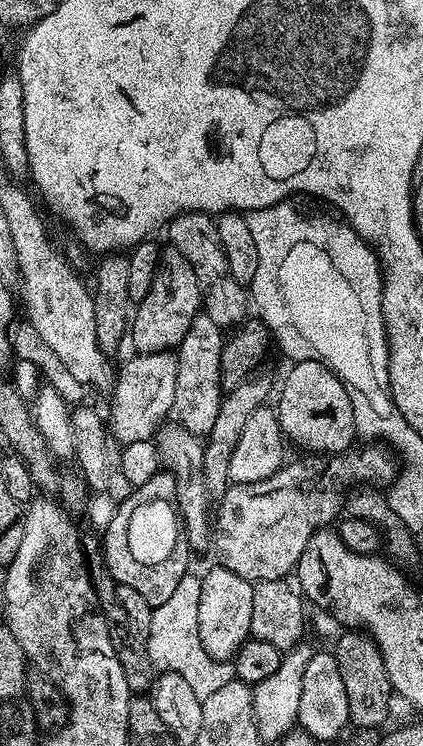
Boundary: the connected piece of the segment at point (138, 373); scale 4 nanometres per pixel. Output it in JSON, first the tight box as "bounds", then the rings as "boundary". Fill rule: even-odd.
{"bounds":[110,351,178,445],"boundary":[[[171,351],[132,354],[121,368],[119,365],[110,389],[110,432],[119,445],[152,440],[159,433],[162,420],[173,411],[174,382],[178,382],[178,366]]]}

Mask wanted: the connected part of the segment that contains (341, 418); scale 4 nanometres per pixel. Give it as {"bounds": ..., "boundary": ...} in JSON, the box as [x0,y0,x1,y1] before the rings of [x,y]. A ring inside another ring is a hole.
{"bounds":[278,360,357,454],"boundary":[[[301,360],[299,362],[293,363],[291,365],[292,369],[288,372],[288,377],[284,380],[284,385],[279,385],[278,388],[278,396],[280,392],[280,404],[278,403],[278,415],[280,417],[280,429],[281,432],[284,433],[285,437],[292,443],[292,441],[296,442],[298,445],[308,448],[310,450],[316,451],[316,454],[324,454],[320,452],[328,452],[327,454],[339,454],[342,452],[349,451],[353,447],[354,441],[352,439],[357,439],[356,428],[354,426],[354,411],[350,402],[350,394],[348,393],[348,389],[344,387],[344,383],[340,381],[340,379],[332,373],[326,367],[325,364],[320,363],[318,360]]]}

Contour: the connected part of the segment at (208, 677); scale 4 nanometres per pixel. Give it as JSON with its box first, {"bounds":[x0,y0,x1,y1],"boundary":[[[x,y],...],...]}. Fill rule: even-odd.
{"bounds":[146,574,236,698],"boundary":[[[185,574],[182,582],[174,589],[174,595],[162,606],[152,609],[150,634],[146,641],[148,656],[157,669],[180,674],[189,682],[191,689],[203,698],[214,694],[218,686],[236,679],[236,665],[232,662],[215,660],[202,648],[198,630],[198,602],[201,577]]]}

